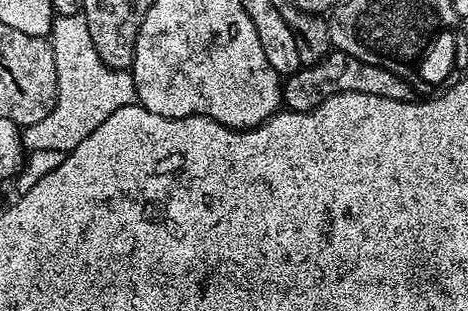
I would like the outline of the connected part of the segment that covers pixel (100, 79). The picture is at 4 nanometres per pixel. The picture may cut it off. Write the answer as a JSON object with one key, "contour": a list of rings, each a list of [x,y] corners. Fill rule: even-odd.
{"contour":[[[75,16],[54,17],[53,27],[48,32],[49,43],[55,56],[55,74],[57,76],[57,99],[47,116],[39,124],[24,127],[23,146],[29,150],[74,150],[111,112],[127,108],[137,102],[137,89],[129,70],[113,70],[95,52],[91,44],[90,19]]]}

